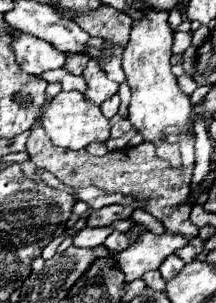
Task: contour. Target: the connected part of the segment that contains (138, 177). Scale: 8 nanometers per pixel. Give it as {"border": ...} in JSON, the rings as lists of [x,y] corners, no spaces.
{"border":[[[35,126],[31,130],[31,136],[27,140],[27,154],[37,164],[37,168],[49,170],[69,188],[97,186],[105,192],[121,192],[123,196],[129,196],[129,198],[139,200],[139,202],[151,200],[153,202],[153,216],[157,220],[161,220],[169,232],[183,234],[183,236],[187,234],[189,238],[193,238],[193,236],[197,236],[199,228],[195,224],[191,224],[191,220],[189,220],[191,204],[189,204],[187,186],[191,186],[191,172],[193,172],[193,164],[195,164],[195,137],[191,131],[189,134],[168,136],[168,140],[172,144],[177,142],[180,145],[183,166],[187,168],[187,172],[181,172],[181,174],[173,172],[169,168],[169,164],[163,164],[163,160],[157,158],[155,146],[147,144],[147,142],[133,146],[133,148],[111,152],[105,158],[95,158],[85,148],[83,150],[69,150],[69,148],[53,146],[53,142],[45,134],[43,126]]]}

